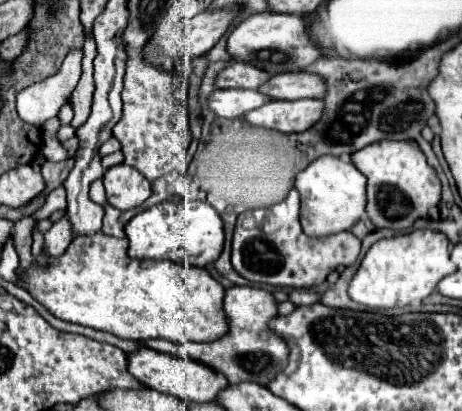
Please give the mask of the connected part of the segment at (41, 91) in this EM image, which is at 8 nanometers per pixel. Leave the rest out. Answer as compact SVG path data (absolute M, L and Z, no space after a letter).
M72 48L58 74L22 90L16 102L18 116L32 126L42 126L48 118L56 116L64 100L78 84L78 78L82 74L82 58L82 48Z

